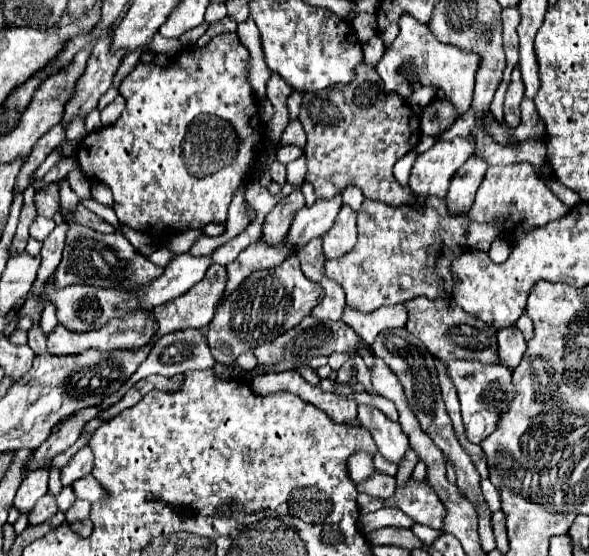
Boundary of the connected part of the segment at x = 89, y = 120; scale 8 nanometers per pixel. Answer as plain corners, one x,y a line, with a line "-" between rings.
98,108
93,109
86,117
85,129
87,133
92,133
103,127
101,124
101,111

